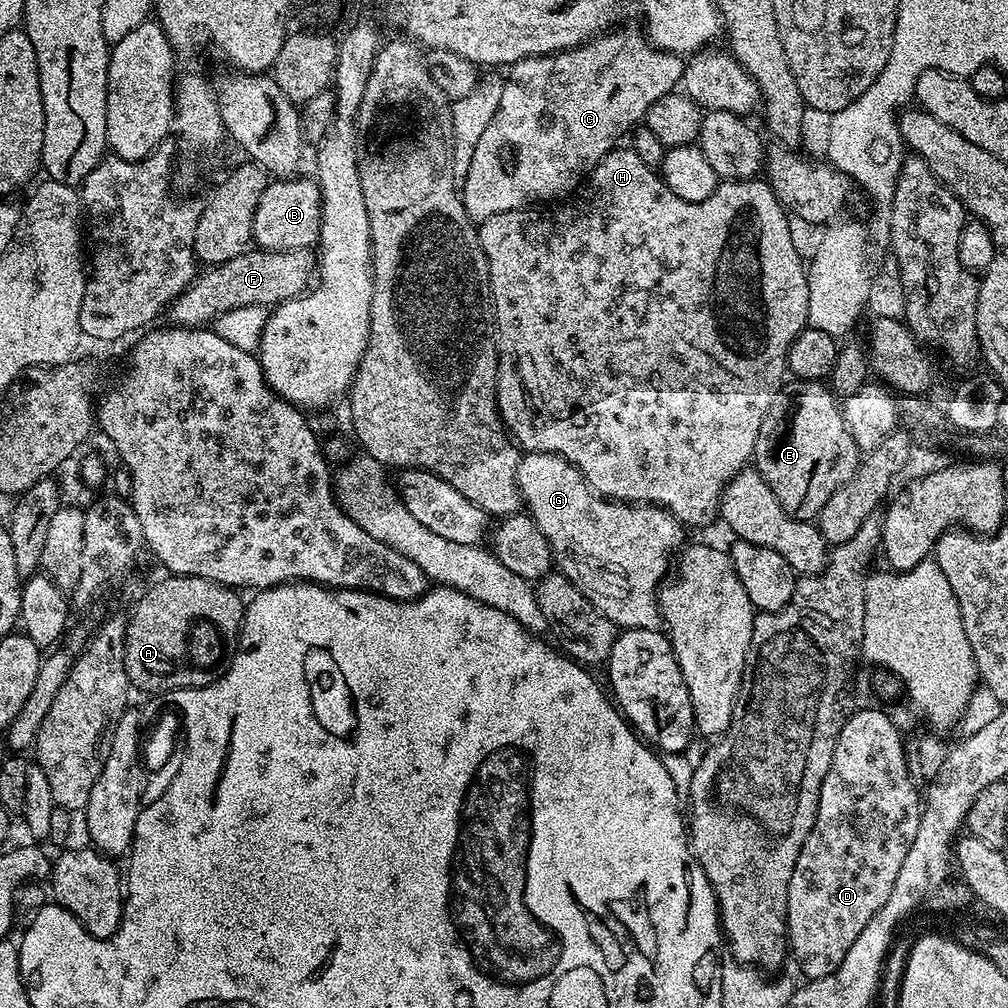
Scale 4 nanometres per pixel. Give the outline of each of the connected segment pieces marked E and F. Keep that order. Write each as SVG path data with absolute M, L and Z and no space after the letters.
M789 379L770 402L754 453L754 467L794 520L815 521L830 494L860 468L862 453L844 421L841 401L827 383Z
M306 248L289 252L243 252L238 254L238 258L230 258L230 262L201 271L191 286L168 305L166 316L177 328L202 328L235 308L255 304L275 306L295 296L305 295L313 283L317 264L317 257Z

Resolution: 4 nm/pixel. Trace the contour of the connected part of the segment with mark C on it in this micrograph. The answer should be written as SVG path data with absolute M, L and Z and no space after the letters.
M636 32L612 35L597 34L582 48L596 56L597 66L616 76L616 80L572 80L573 53L568 50L553 52L550 56L531 56L511 65L509 72L512 73L504 80L502 102L494 118L490 118L490 126L482 130L474 158L470 158L470 170L462 176L464 209L473 222L483 222L494 214L515 208L556 202L567 192L575 193L598 161L647 117L650 106L668 92L677 91L684 79L686 60L683 55L653 46L641 33L641 37Z

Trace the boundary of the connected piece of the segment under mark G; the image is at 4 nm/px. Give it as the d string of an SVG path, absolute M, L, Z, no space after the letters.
M524 452L518 462L516 481L523 507L538 526L538 530L542 530L542 534L546 536L558 571L571 584L582 589L584 597L598 611L606 614L606 618L610 618L617 629L659 629L662 621L658 593L660 585L665 583L669 575L668 559L671 558L672 551L674 556L676 544L685 543L685 525L665 508L658 508L654 504L626 504L604 499L599 492L592 491L588 479L569 460L549 452Z

